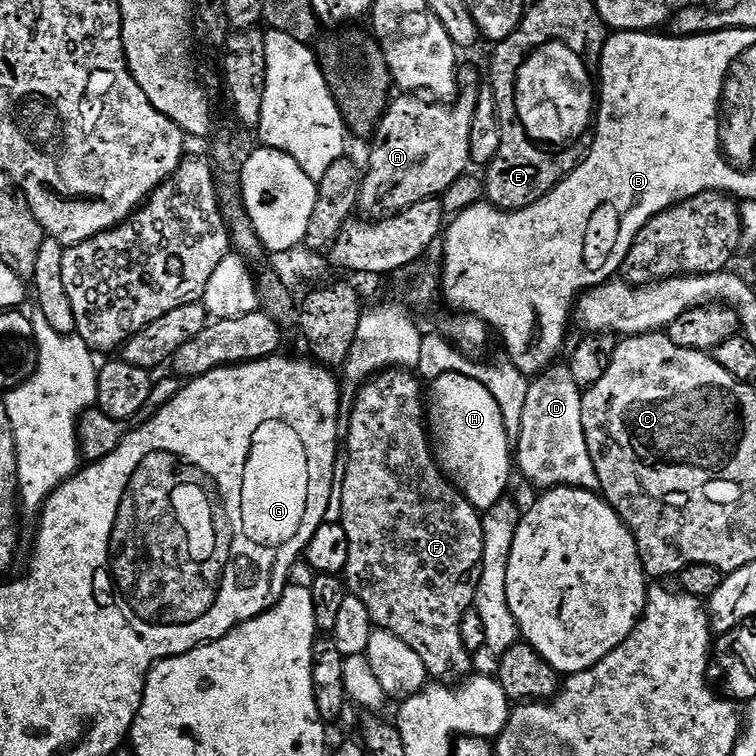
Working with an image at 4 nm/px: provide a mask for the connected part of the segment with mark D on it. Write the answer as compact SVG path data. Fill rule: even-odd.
M560 363L549 365L529 383L514 460L519 473L521 470L540 490L563 486L596 492L600 483L582 426L583 391L574 382L571 367Z

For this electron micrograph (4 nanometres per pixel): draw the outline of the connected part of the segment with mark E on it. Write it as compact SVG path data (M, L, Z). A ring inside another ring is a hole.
M515 99L508 104L496 104L496 111L500 123L501 144L498 146L497 153L494 154L493 160L486 166L485 172L488 173L483 173L482 176L486 200L487 203L501 210L525 208L541 200L548 192L553 192L556 185L559 184L562 179L560 164L548 153L551 151L545 150L537 141L529 138L527 130L521 126L519 120L516 118Z

